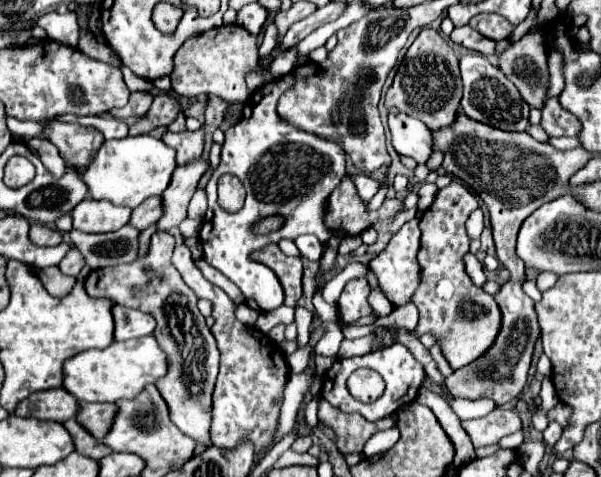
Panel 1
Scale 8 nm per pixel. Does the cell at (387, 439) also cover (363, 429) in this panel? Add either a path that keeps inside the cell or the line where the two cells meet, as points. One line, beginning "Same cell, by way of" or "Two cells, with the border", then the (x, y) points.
Two cells, with the border (363, 452), (365, 445), (369, 442), (369, 439), (371, 439), (371, 437), (375, 435), (375, 433), (396, 426)

